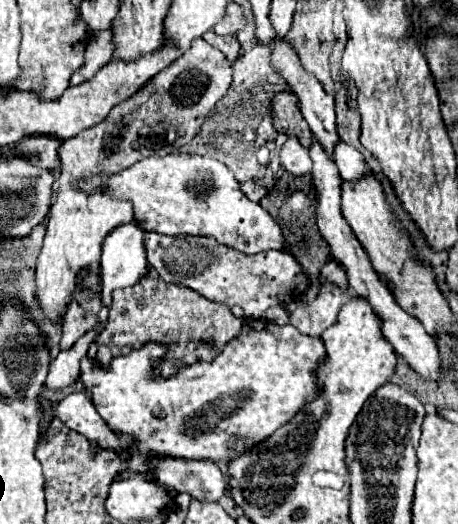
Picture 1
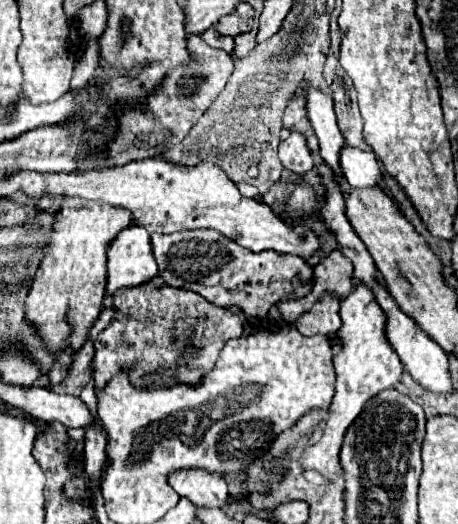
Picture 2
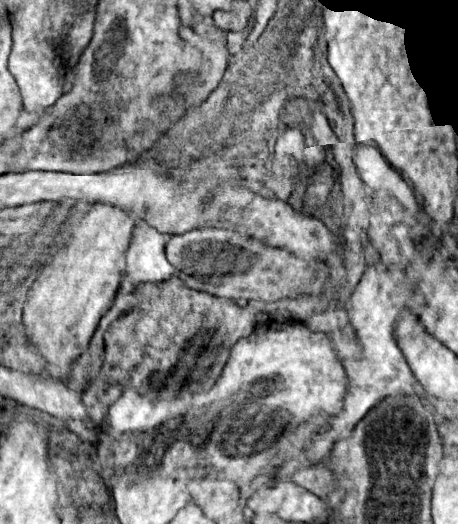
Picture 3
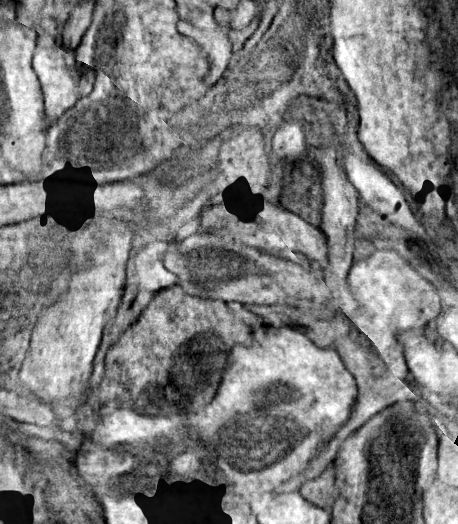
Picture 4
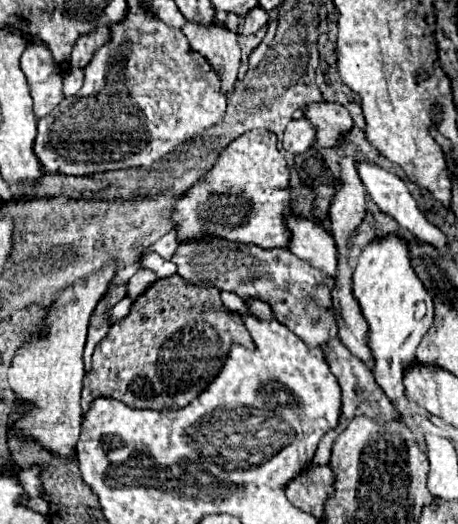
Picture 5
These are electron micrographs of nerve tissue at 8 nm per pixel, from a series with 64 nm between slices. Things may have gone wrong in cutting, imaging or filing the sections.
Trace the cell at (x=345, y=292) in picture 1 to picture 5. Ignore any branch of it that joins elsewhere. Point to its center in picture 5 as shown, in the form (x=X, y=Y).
(x=361, y=394)

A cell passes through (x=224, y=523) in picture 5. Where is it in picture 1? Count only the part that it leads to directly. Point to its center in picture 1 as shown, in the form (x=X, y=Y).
(x=203, y=480)

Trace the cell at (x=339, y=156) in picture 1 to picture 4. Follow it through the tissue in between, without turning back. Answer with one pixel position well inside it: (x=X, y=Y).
(x=385, y=197)

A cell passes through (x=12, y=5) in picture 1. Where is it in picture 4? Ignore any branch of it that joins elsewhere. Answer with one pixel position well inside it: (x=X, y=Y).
(x=2, y=77)

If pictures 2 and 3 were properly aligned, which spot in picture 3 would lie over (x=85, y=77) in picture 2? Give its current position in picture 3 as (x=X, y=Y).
(x=78, y=81)

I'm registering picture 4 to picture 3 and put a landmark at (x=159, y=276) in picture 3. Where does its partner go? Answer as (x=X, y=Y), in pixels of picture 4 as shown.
(x=156, y=285)

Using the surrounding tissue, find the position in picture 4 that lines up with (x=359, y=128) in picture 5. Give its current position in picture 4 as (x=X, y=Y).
(x=353, y=128)

